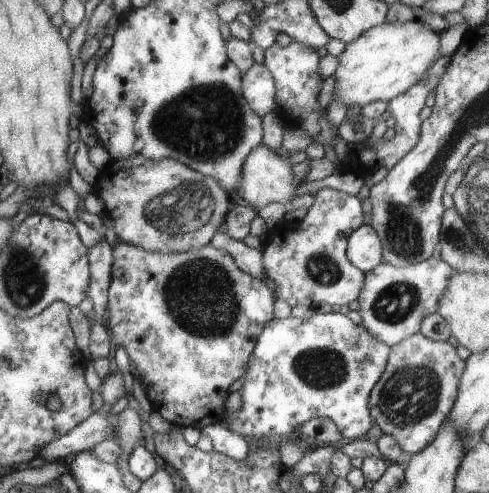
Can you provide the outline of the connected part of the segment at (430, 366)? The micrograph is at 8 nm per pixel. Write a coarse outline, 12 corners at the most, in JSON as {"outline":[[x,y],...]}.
{"outline":[[420,332],[368,395],[401,452],[435,439],[465,362]]}

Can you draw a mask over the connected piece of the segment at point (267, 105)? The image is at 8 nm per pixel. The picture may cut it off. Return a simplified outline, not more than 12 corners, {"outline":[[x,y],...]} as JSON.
{"outline":[[263,64],[240,79],[241,96],[262,118],[275,111],[275,86]]}

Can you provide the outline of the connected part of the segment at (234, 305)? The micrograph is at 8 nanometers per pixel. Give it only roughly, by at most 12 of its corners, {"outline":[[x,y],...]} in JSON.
{"outline":[[206,245],[111,248],[107,319],[153,411],[220,423],[273,319]]}

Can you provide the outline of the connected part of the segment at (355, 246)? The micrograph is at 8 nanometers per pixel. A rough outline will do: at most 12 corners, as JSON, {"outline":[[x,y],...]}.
{"outline":[[360,225],[346,239],[346,258],[360,272],[382,262],[375,230]]}

